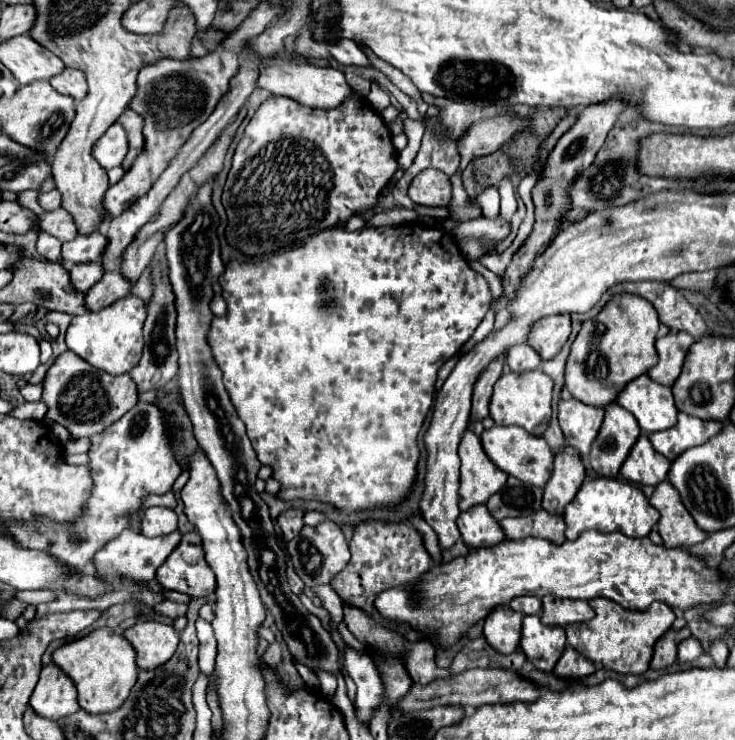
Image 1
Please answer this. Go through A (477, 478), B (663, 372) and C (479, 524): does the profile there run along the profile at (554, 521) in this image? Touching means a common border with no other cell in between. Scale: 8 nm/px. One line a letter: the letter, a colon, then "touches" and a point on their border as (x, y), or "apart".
A: apart
B: apart
C: touches (502, 529)

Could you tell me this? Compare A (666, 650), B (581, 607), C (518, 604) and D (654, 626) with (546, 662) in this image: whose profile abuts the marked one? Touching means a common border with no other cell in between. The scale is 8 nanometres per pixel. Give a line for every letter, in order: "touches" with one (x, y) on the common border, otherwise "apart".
A: apart
B: touches (549, 625)
C: touches (533, 614)
D: touches (565, 635)

